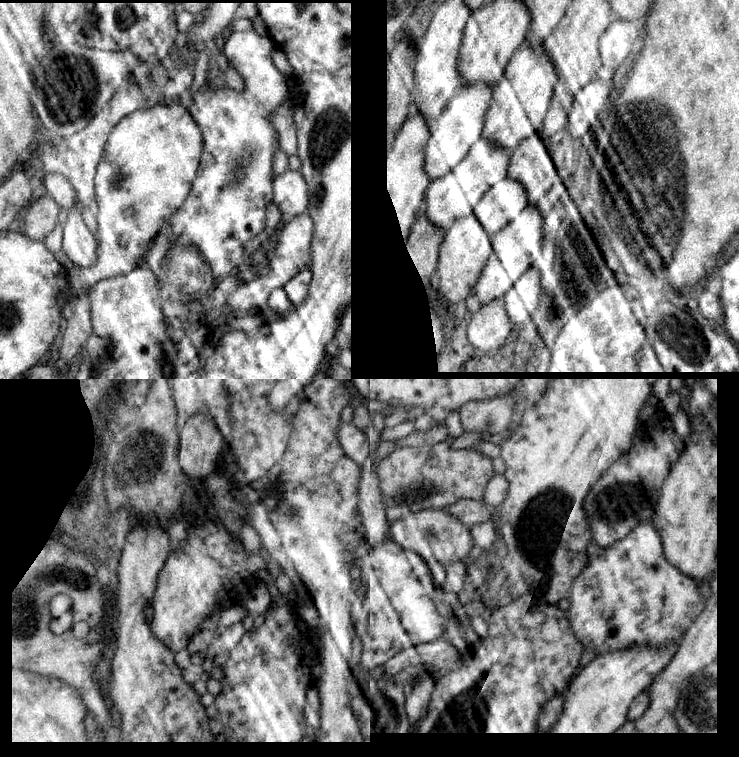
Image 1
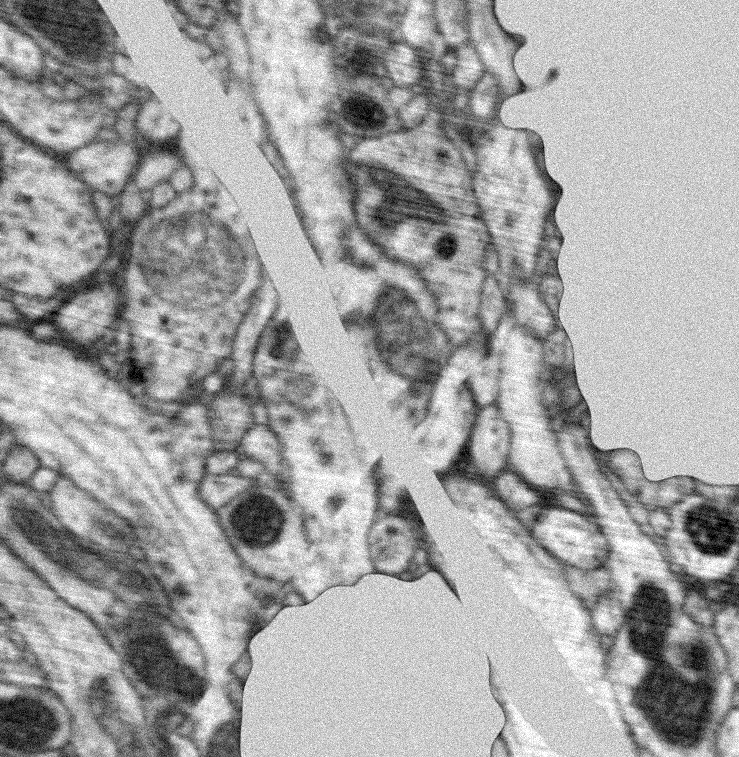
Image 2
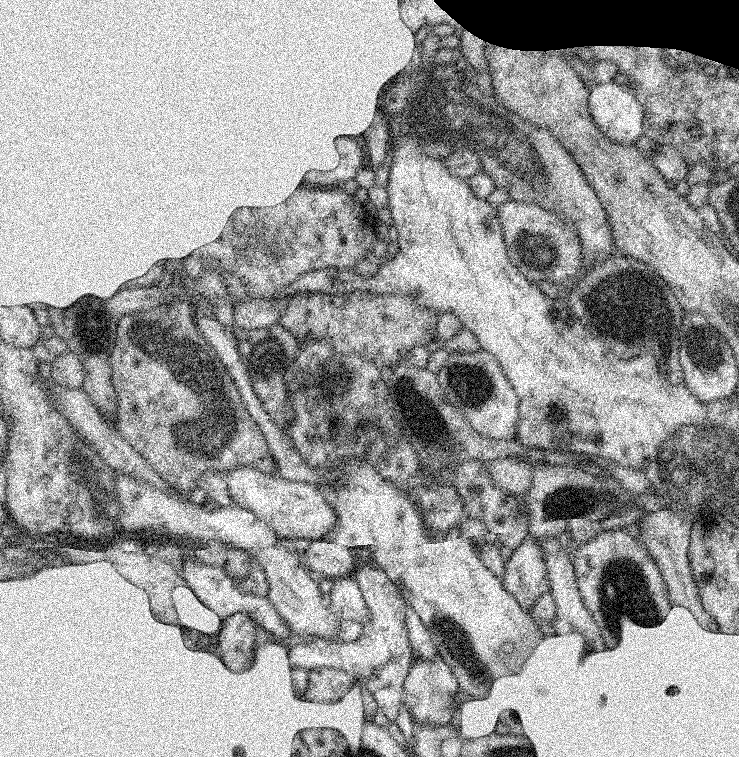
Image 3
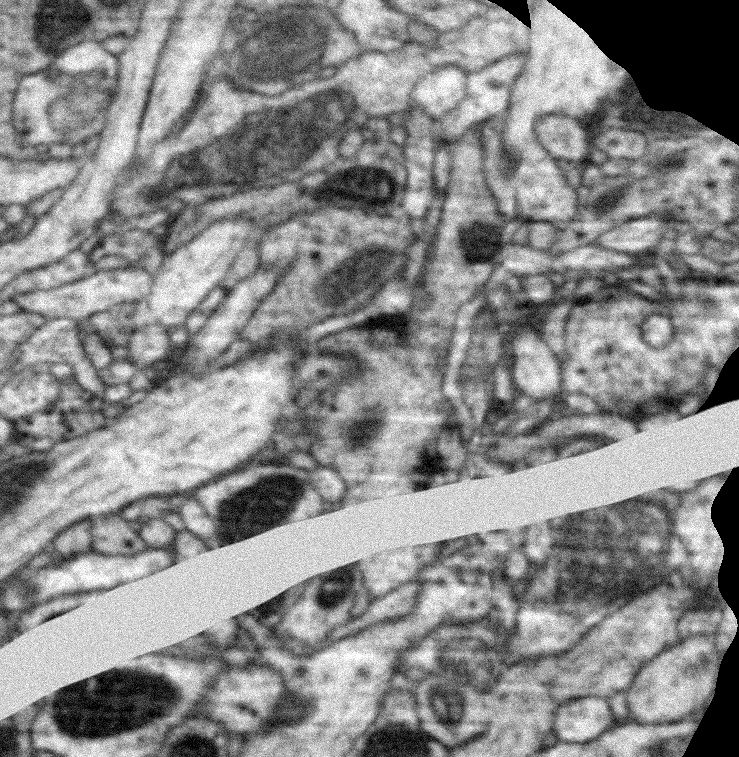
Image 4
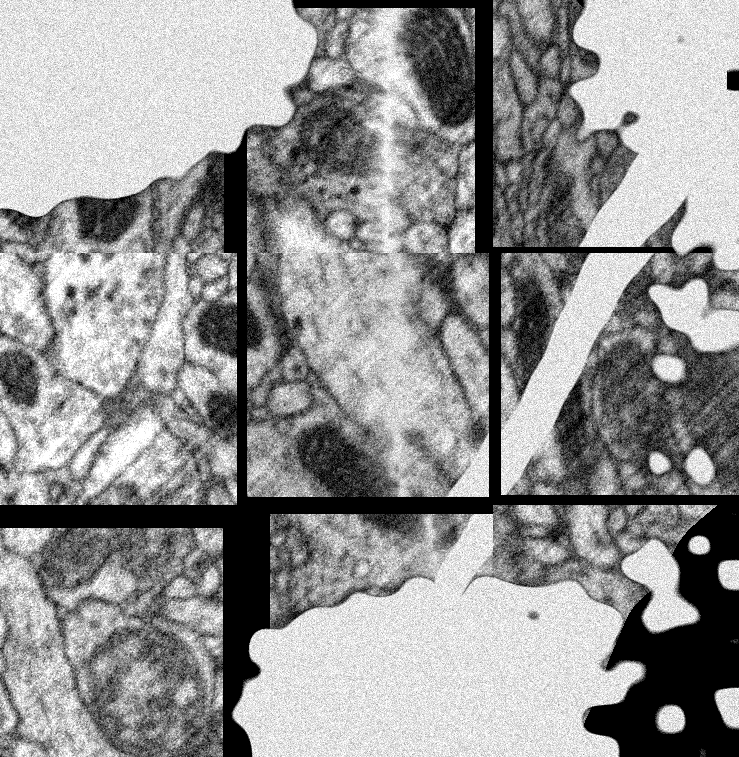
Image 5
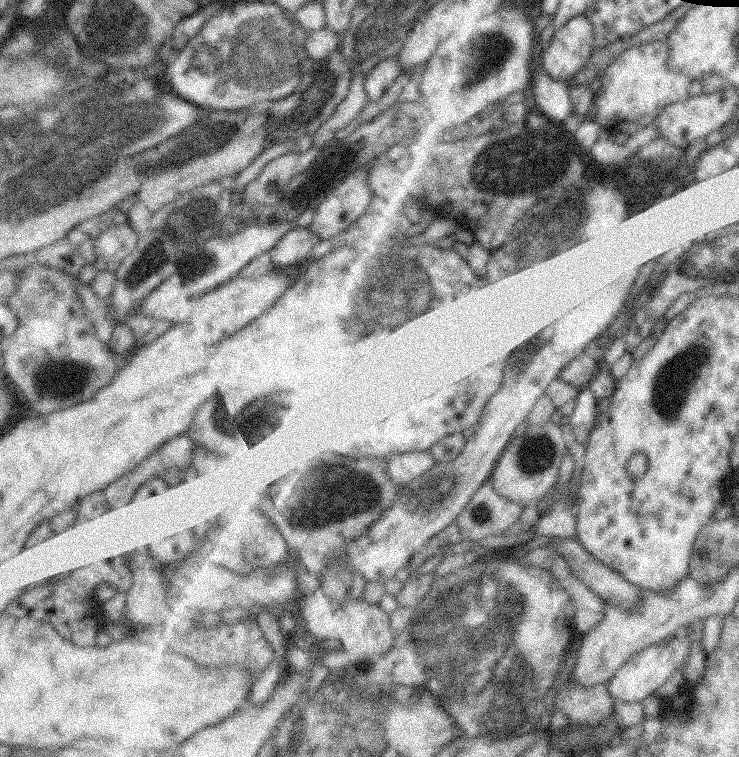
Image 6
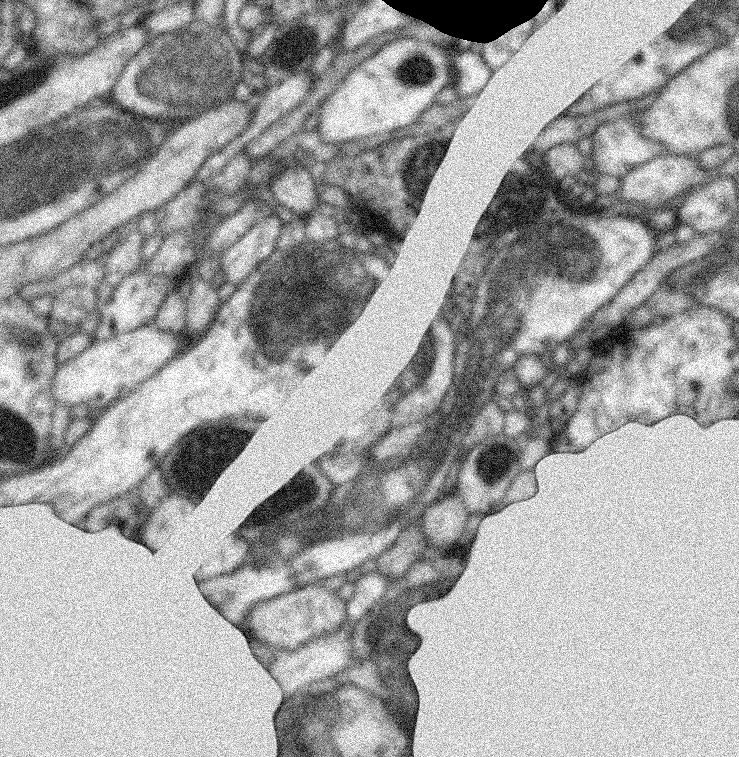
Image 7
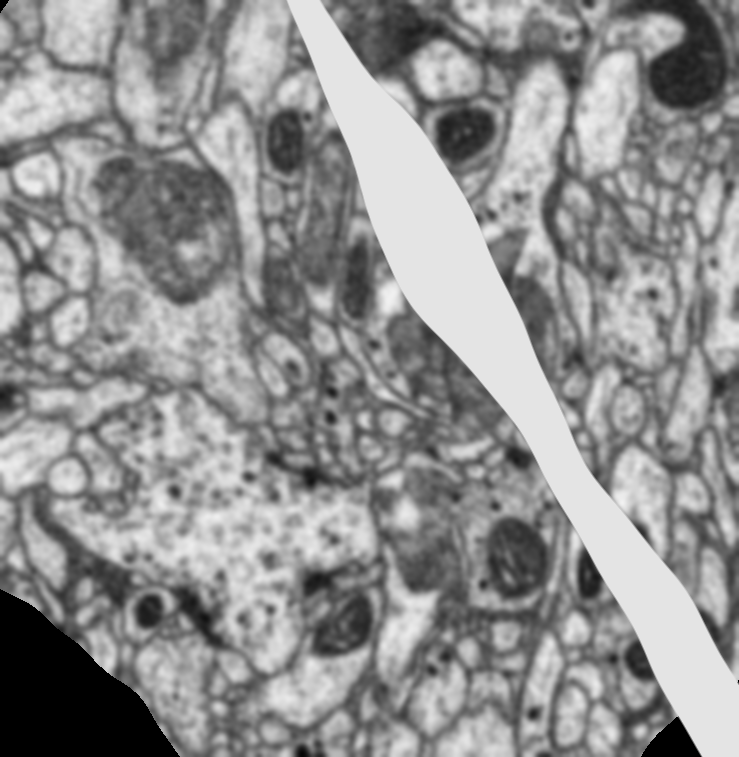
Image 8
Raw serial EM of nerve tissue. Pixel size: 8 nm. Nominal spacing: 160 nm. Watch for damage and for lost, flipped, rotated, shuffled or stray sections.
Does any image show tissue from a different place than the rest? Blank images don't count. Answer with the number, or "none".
1

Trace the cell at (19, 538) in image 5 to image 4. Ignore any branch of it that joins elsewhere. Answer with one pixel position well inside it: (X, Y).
(455, 713)

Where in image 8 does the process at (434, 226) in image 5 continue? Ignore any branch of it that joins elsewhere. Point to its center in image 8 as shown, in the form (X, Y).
(628, 413)

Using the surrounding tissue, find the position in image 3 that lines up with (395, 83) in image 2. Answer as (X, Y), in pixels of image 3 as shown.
(55, 339)

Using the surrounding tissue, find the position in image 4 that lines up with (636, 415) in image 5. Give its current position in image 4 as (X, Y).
(288, 134)

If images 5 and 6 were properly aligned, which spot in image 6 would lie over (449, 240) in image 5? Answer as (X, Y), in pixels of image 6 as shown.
(383, 178)

